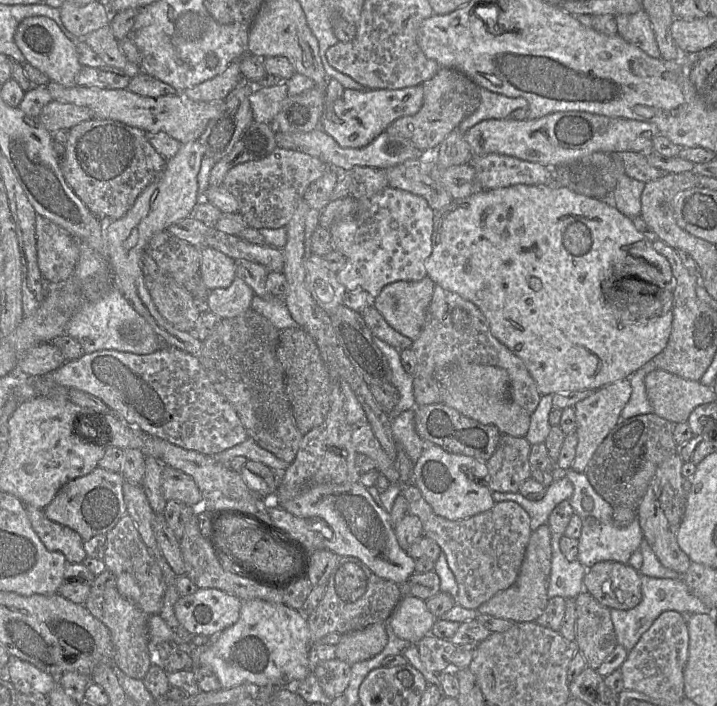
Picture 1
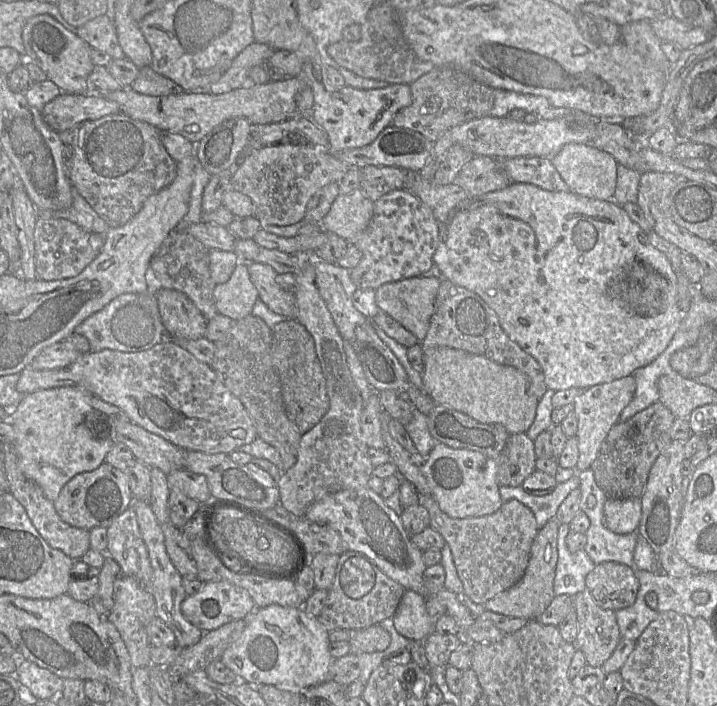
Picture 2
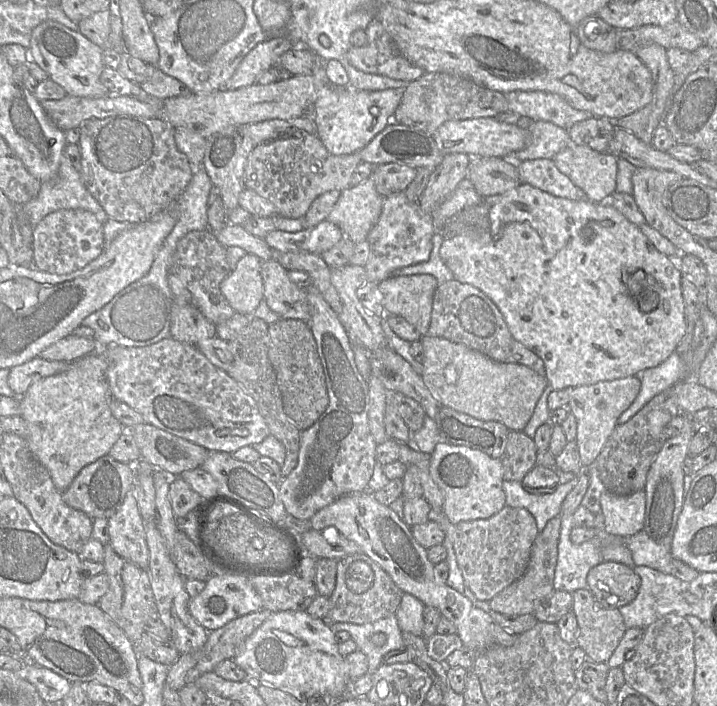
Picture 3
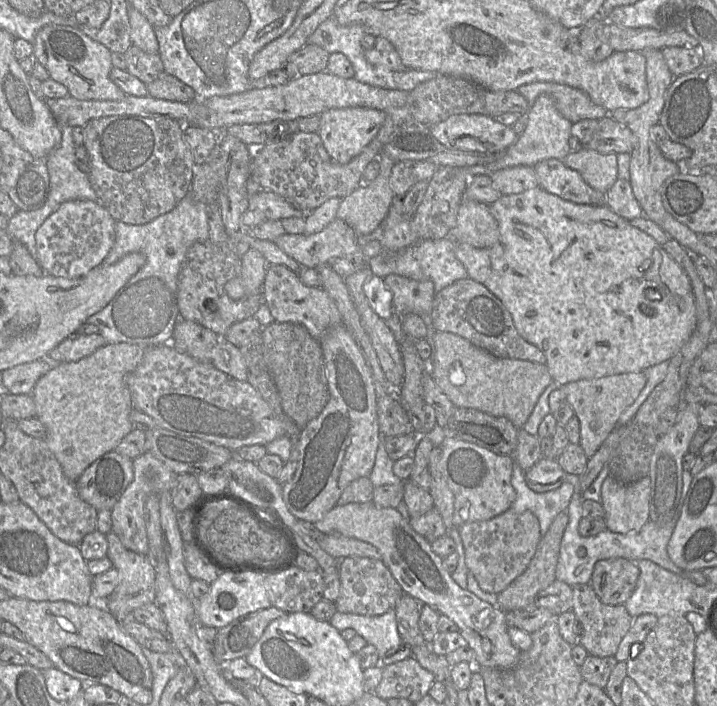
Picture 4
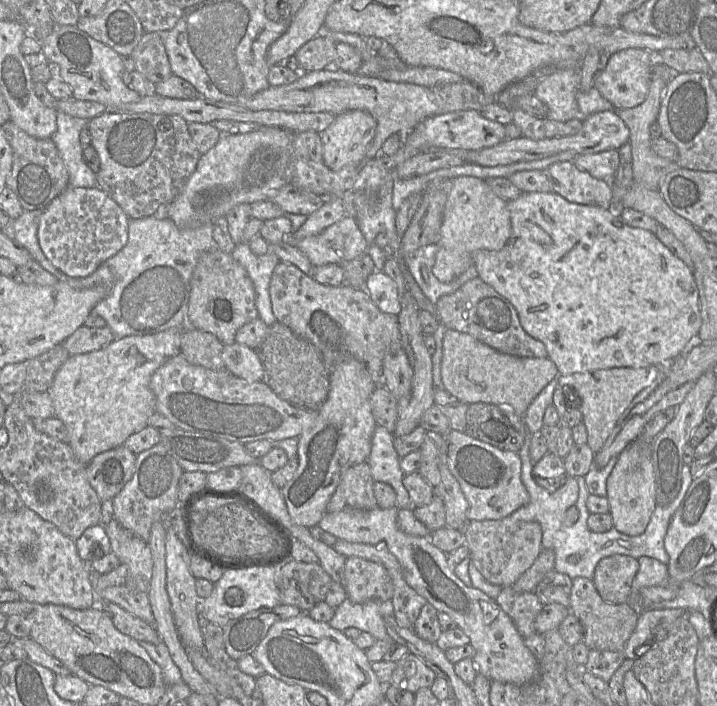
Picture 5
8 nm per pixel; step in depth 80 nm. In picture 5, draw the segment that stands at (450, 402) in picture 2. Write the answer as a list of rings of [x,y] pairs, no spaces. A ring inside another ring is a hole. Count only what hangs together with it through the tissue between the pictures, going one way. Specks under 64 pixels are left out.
[[[445,330],[441,378],[443,389],[466,404],[486,403],[506,407],[523,417],[542,389],[559,376],[554,362],[546,358],[507,355],[478,341],[471,335]]]

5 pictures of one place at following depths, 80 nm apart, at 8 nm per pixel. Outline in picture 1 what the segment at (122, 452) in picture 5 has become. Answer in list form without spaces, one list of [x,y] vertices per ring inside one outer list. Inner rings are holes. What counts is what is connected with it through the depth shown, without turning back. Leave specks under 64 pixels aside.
[[[96,467],[89,474],[69,481],[45,507],[45,516],[76,531],[83,543],[96,535],[106,535],[127,513],[124,497],[124,478],[120,473]]]

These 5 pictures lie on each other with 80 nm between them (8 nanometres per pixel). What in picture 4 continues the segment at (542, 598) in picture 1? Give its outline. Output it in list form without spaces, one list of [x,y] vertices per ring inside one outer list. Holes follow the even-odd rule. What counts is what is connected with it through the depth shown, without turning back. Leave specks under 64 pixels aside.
[[[566,510],[555,517],[548,531],[541,536],[536,552],[528,567],[505,590],[497,595],[498,607],[506,612],[527,609],[533,605],[538,593],[556,580],[555,573],[559,559],[560,543],[568,521],[569,517]]]

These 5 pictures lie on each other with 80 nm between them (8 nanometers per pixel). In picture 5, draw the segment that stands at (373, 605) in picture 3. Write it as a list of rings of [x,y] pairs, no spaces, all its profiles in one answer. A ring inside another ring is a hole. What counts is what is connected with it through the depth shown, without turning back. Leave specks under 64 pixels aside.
[[[348,557],[344,569],[347,598],[354,603],[371,600],[392,601],[393,581],[387,569],[376,562],[359,557]]]

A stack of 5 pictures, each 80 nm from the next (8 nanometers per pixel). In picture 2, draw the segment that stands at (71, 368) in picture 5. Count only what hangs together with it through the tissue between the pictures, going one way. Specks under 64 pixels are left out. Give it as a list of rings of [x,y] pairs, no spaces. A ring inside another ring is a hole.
[[[63,386],[57,388],[43,389],[43,390],[38,390],[32,393],[25,394],[18,402],[18,404],[9,411],[8,420],[12,424],[15,432],[13,447],[20,461],[20,469],[28,479],[34,481],[41,488],[44,496],[51,501],[54,501],[58,497],[63,486],[74,476],[80,473],[95,470],[98,466],[100,466],[103,462],[105,462],[105,457],[107,453],[115,444],[115,442],[111,439],[109,435],[111,429],[98,425],[99,430],[95,429],[96,432],[95,436],[94,436],[94,430],[90,429],[91,425],[95,424],[93,411],[97,411],[91,405],[92,396],[94,395],[88,393],[87,391],[79,387]]]

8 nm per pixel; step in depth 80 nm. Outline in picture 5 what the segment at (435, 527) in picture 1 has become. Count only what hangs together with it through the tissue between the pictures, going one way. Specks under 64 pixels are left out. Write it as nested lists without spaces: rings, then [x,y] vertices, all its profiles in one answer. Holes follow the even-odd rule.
[[[499,520],[470,521],[462,529],[470,550],[473,565],[490,583],[501,587],[512,586],[539,556],[542,548],[542,529],[535,521]]]

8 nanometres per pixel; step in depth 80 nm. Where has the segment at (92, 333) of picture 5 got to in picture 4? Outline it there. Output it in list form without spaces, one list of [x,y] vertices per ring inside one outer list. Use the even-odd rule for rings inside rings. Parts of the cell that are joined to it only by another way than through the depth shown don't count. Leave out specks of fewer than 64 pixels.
[[[75,333],[49,351],[45,358],[51,362],[78,361],[104,345],[106,345],[106,341],[99,333],[90,335]]]

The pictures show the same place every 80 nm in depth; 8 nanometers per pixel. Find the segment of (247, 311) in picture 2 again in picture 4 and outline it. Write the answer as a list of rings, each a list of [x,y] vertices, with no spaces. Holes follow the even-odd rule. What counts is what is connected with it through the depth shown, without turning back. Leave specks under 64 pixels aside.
[[[250,248],[241,258],[241,265],[239,275],[225,284],[226,294],[234,300],[262,294],[264,277],[268,266],[263,255],[258,250]]]

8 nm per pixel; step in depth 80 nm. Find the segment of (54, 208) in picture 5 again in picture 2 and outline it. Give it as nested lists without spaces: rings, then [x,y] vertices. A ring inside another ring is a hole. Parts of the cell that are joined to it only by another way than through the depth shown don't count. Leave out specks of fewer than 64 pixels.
[[[39,215],[34,229],[35,269],[41,280],[59,280],[78,275],[100,253],[104,235],[89,232],[77,224],[53,215]]]

